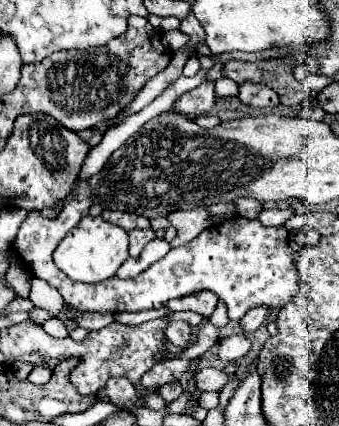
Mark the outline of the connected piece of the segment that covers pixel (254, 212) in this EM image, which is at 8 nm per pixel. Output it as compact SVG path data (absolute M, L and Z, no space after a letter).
M235 198L233 204L237 206L237 214L247 216L247 218L257 218L259 212L263 210L261 202L259 200L253 200L253 198Z

